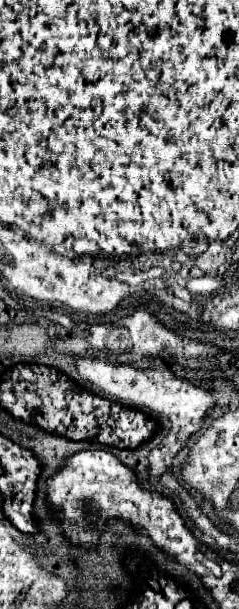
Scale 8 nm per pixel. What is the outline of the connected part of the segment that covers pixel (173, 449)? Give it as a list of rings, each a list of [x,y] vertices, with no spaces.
[[[75,354],[71,356],[71,360],[79,372],[79,380],[83,386],[89,386],[91,390],[97,388],[101,392],[101,396],[105,396],[109,400],[117,400],[125,406],[135,406],[139,410],[149,408],[153,414],[165,416],[171,422],[173,428],[167,432],[167,436],[161,440],[161,444],[157,448],[153,448],[147,456],[149,472],[157,474],[159,478],[169,470],[173,456],[181,450],[181,446],[187,442],[187,438],[201,428],[203,418],[215,406],[215,400],[211,398],[211,394],[205,388],[191,386],[187,380],[177,378],[167,368],[137,370],[133,366],[111,366],[107,362],[97,362],[93,358],[81,358]]]

